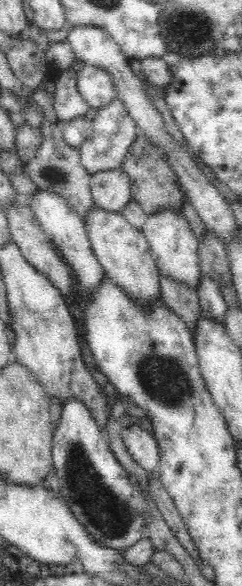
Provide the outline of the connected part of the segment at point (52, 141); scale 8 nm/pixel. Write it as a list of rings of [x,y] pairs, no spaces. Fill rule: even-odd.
[[[43,117],[43,121],[38,129],[40,129],[40,134],[42,134],[40,147],[36,149],[36,155],[30,161],[22,163],[22,172],[39,189],[55,191],[58,195],[66,199],[69,206],[75,209],[80,217],[86,217],[86,211],[92,207],[94,200],[89,184],[90,174],[80,165],[79,151],[64,141],[61,124],[51,123]]]

